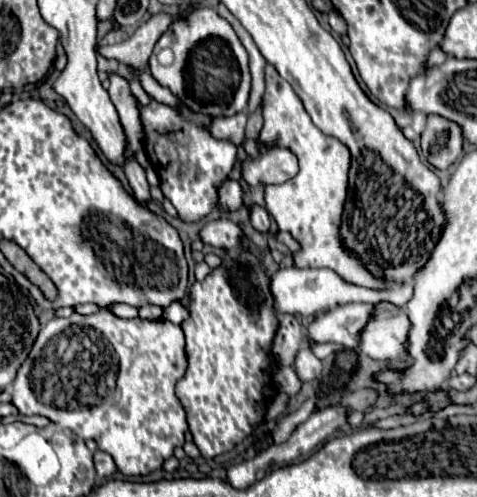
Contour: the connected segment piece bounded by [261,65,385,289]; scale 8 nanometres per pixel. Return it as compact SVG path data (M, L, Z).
M273 65L265 67L265 83L265 125L261 131L261 143L277 143L279 147L289 147L297 155L301 167L299 175L289 179L289 183L265 187L267 211L273 215L281 231L291 233L301 243L301 251L293 255L295 265L329 267L337 271L337 275L341 275L343 279L349 279L349 283L361 283L363 287L383 289L385 285L377 283L377 279L373 279L373 275L369 275L369 271L365 271L365 267L357 263L357 257L349 255L349 251L345 251L341 247L341 241L337 239L337 223L341 219L341 207L345 205L347 191L345 179L351 159L349 149L341 141L313 127L313 121L309 119L309 113L305 111L301 99L297 99L289 83L285 83L285 79L277 75Z

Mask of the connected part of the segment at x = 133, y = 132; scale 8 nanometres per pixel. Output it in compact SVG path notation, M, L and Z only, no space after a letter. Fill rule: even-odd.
M109 75L109 97L121 117L121 123L125 127L127 139L129 139L129 149L127 155L131 155L133 151L141 149L141 135L137 135L137 103L133 103L133 93L129 91L127 79L123 79L121 75Z

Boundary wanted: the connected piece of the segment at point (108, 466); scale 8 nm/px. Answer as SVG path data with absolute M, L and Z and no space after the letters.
M95 451L95 469L97 469L99 481L109 479L117 471L113 457L109 453L105 453L105 451Z

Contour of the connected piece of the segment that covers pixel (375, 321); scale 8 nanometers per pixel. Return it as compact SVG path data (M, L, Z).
M379 303L377 315L369 321L369 327L361 331L361 349L365 355L377 361L409 361L409 329L411 321L405 309L391 303Z

